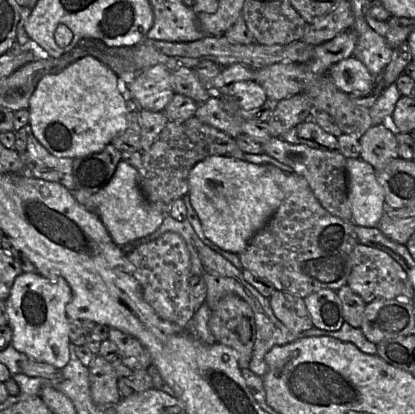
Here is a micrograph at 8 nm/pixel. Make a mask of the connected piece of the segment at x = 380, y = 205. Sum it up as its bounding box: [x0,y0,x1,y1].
[346,158,387,227]

